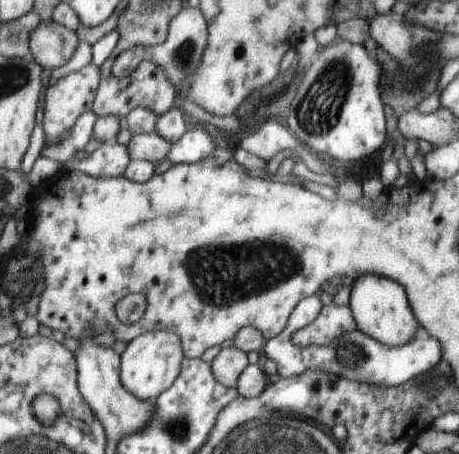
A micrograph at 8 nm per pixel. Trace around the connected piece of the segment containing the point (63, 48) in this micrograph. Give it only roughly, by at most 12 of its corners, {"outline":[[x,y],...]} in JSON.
{"outline":[[55,21],[29,36],[29,57],[47,70],[67,64],[77,33]]}

